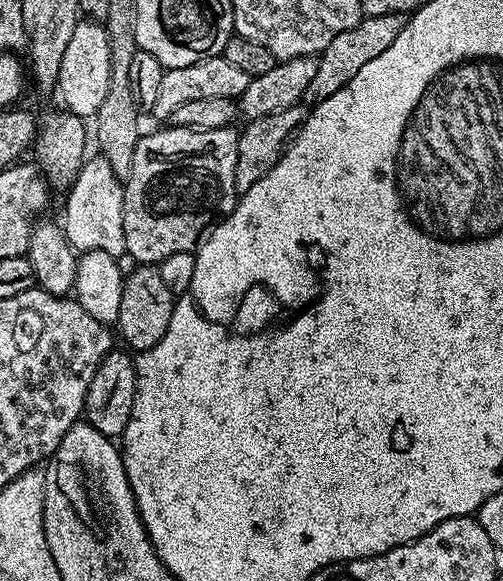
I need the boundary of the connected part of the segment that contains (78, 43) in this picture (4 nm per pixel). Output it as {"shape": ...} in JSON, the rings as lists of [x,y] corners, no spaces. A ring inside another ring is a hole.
{"shape":[[[82,19],[74,27],[74,36],[70,38],[66,52],[62,54],[62,71],[58,71],[56,80],[56,89],[64,100],[63,108],[74,111],[81,119],[95,118],[98,107],[102,107],[102,102],[106,99],[108,88],[110,88],[110,39],[106,39],[106,31],[101,22]]]}

